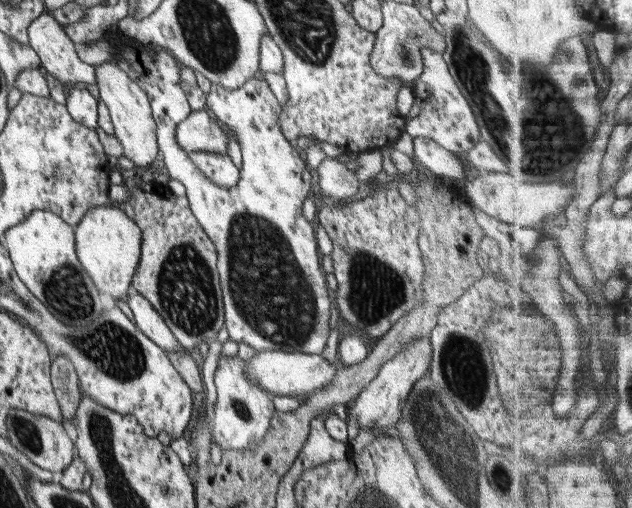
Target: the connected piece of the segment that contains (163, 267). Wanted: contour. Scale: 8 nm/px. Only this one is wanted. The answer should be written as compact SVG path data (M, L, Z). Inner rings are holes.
M145 177L130 192L130 199L123 202L125 213L142 231L140 262L132 286L152 303L190 353L201 342L215 340L225 326L216 247L194 216L187 196L175 196L167 186Z

